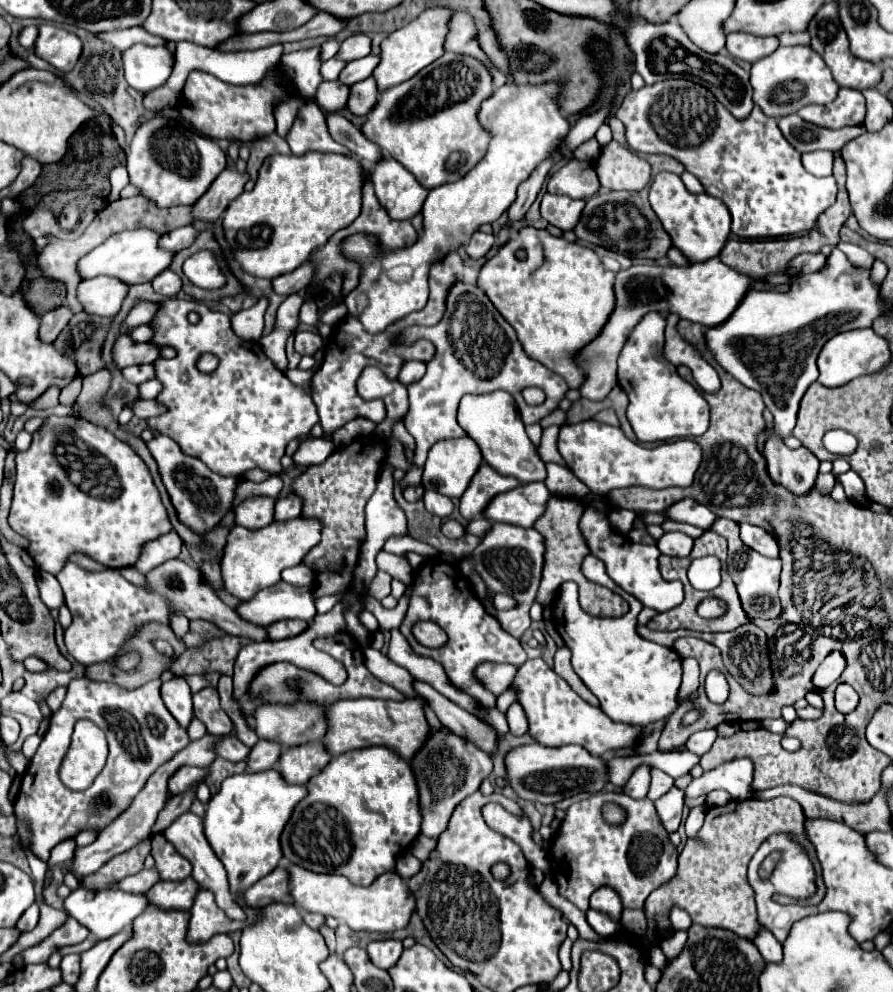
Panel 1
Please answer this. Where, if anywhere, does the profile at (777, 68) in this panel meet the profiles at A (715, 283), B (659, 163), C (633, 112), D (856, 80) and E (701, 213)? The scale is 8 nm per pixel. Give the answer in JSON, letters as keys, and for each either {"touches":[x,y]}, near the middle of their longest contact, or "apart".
{"A":"apart","B":"apart","C":{"touches":[764,112]},"D":{"touches":[825,64]},"E":"apart"}

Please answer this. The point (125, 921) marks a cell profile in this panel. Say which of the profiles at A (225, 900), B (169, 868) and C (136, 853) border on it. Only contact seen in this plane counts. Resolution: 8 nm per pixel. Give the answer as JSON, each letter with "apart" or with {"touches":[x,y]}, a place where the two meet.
{"A":"apart","B":"apart","C":{"touches":[96,890]}}

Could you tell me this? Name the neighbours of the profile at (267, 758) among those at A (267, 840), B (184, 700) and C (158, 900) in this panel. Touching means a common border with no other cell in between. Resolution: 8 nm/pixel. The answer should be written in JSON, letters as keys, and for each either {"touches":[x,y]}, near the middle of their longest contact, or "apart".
{"A":{"touches":[260,771]},"B":"apart","C":"apart"}

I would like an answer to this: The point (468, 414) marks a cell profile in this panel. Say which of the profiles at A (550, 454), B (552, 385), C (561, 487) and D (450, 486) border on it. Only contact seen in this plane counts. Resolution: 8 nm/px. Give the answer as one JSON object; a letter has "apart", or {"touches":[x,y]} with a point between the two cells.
{"A":{"touches":[540,457]},"B":{"touches":[485,393]},"C":{"touches":[546,473]},"D":{"touches":[476,445]}}

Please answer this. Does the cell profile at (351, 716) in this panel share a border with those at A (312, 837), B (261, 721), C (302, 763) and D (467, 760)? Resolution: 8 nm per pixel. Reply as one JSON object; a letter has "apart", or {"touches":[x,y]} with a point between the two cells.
{"A":{"touches":[374,745]},"B":{"touches":[325,724]},"C":{"touches":[325,749]},"D":{"touches":[421,745]}}

